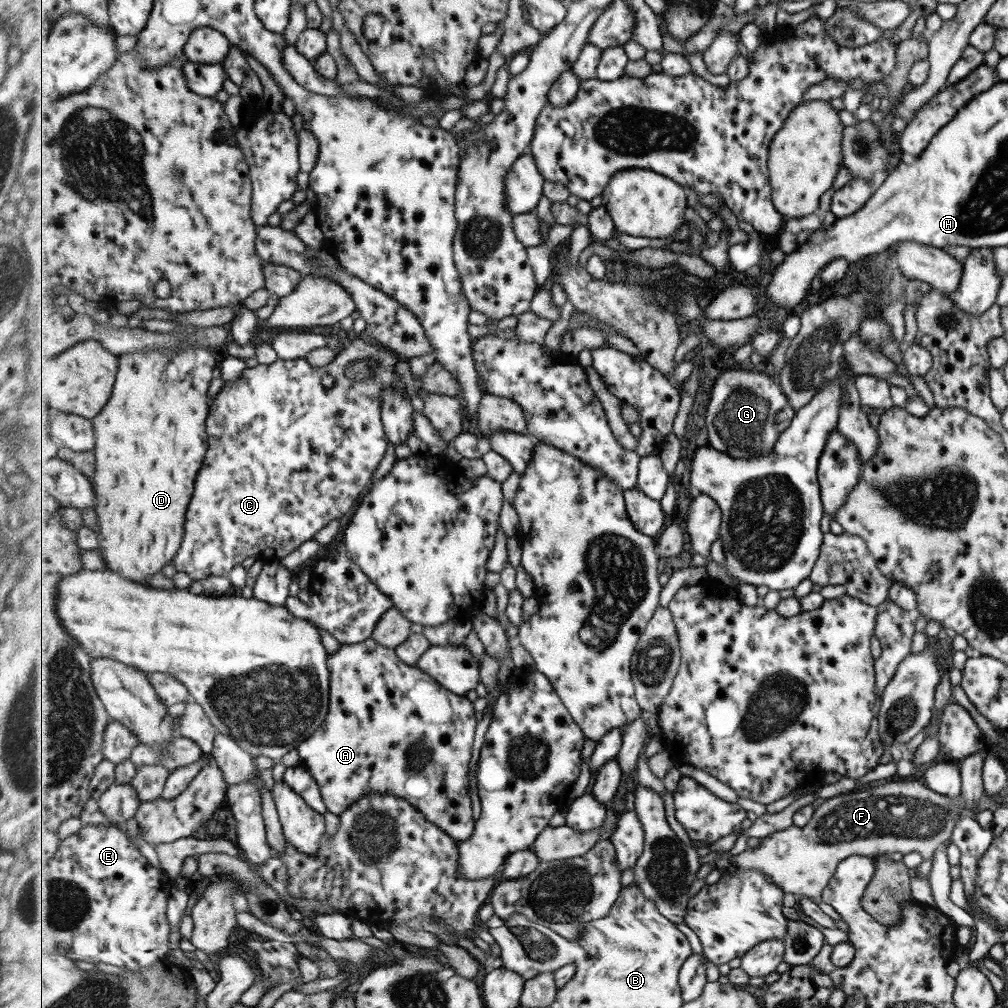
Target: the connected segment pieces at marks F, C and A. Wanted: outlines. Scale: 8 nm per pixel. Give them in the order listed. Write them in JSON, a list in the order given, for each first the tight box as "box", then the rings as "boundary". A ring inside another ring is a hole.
[{"box":[731,778,969,901],"boundary":[[[920,778],[890,781],[862,792],[850,792],[826,798],[801,828],[790,826],[761,839],[759,845],[747,847],[731,858],[735,867],[759,869],[771,877],[784,892],[817,901],[822,888],[833,878],[837,866],[846,856],[874,858],[879,853],[918,852],[922,860],[932,858],[937,847],[950,840],[956,816],[969,816],[960,794],[955,800],[927,788]]]},{"box":[172,337,407,580],"boundary":[[[365,337],[351,340],[351,342],[341,350],[337,356],[326,365],[311,366],[306,359],[298,358],[295,360],[277,359],[271,364],[258,364],[256,367],[248,368],[237,380],[226,382],[221,390],[216,394],[214,401],[211,401],[211,412],[207,419],[206,427],[210,436],[210,450],[207,451],[205,466],[203,472],[199,472],[197,479],[197,488],[194,490],[189,510],[186,514],[186,539],[183,540],[182,548],[175,556],[172,565],[177,573],[186,573],[191,575],[194,580],[203,580],[208,576],[229,576],[237,567],[243,564],[243,560],[249,557],[261,559],[264,563],[277,560],[283,560],[301,544],[313,539],[313,536],[323,530],[329,522],[349,514],[353,510],[353,506],[357,504],[357,500],[361,498],[361,494],[365,490],[369,490],[372,484],[371,478],[377,472],[377,468],[386,458],[386,454],[390,449],[390,437],[386,433],[386,425],[382,419],[382,404],[384,401],[384,390],[388,386],[392,388],[400,388],[402,392],[407,394],[405,382],[401,376],[395,372],[395,366],[399,361],[404,360],[402,356],[395,356],[393,352],[378,347],[378,344],[372,344]],[[362,361],[377,361],[378,366],[374,368],[374,374],[370,378],[362,378],[362,380],[351,380],[345,373],[346,363]],[[329,374],[335,378],[335,383],[330,388],[325,388],[321,378]]]},{"box":[297,637,479,843],"boundary":[[[373,637],[364,640],[362,643],[342,645],[331,654],[330,668],[330,711],[326,717],[326,722],[311,735],[311,738],[302,742],[297,748],[300,762],[309,769],[313,778],[321,786],[322,797],[329,813],[339,816],[349,810],[353,804],[357,804],[366,798],[367,795],[391,793],[409,801],[419,812],[424,814],[427,820],[439,825],[439,828],[442,828],[459,843],[470,839],[474,834],[476,821],[473,818],[473,804],[471,804],[471,796],[469,795],[469,764],[473,760],[471,754],[473,754],[473,742],[475,742],[475,728],[479,722],[475,716],[473,701],[447,690],[439,684],[438,680],[431,677],[429,673],[424,673],[422,669],[405,664],[399,659],[395,648],[392,649],[379,644]]]}]

